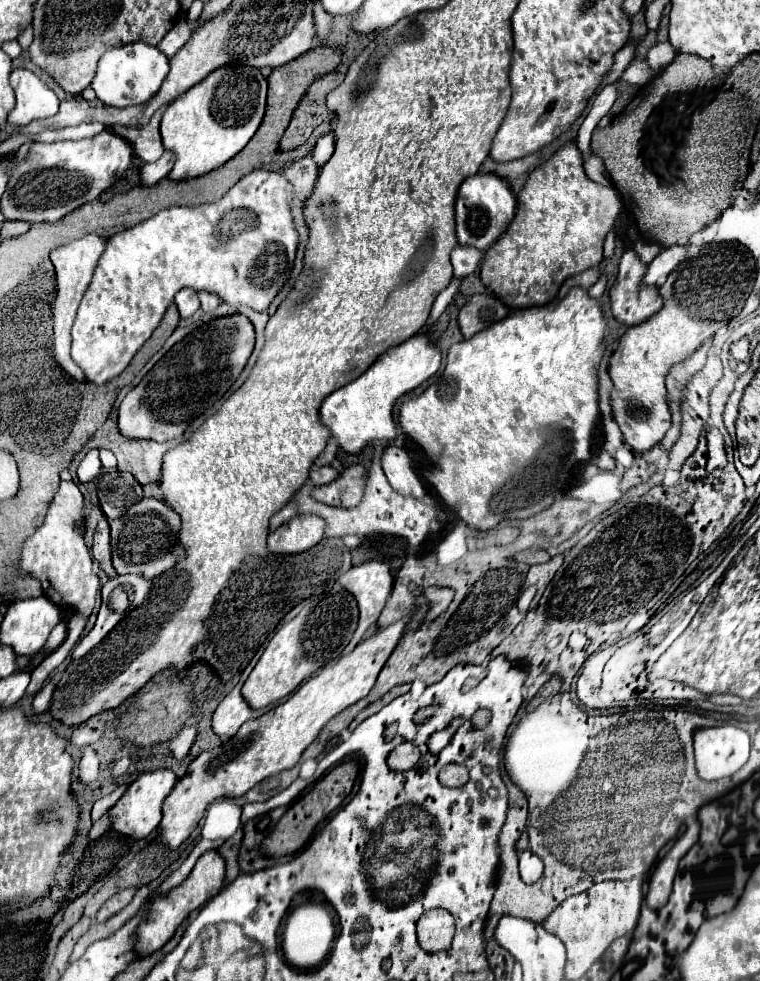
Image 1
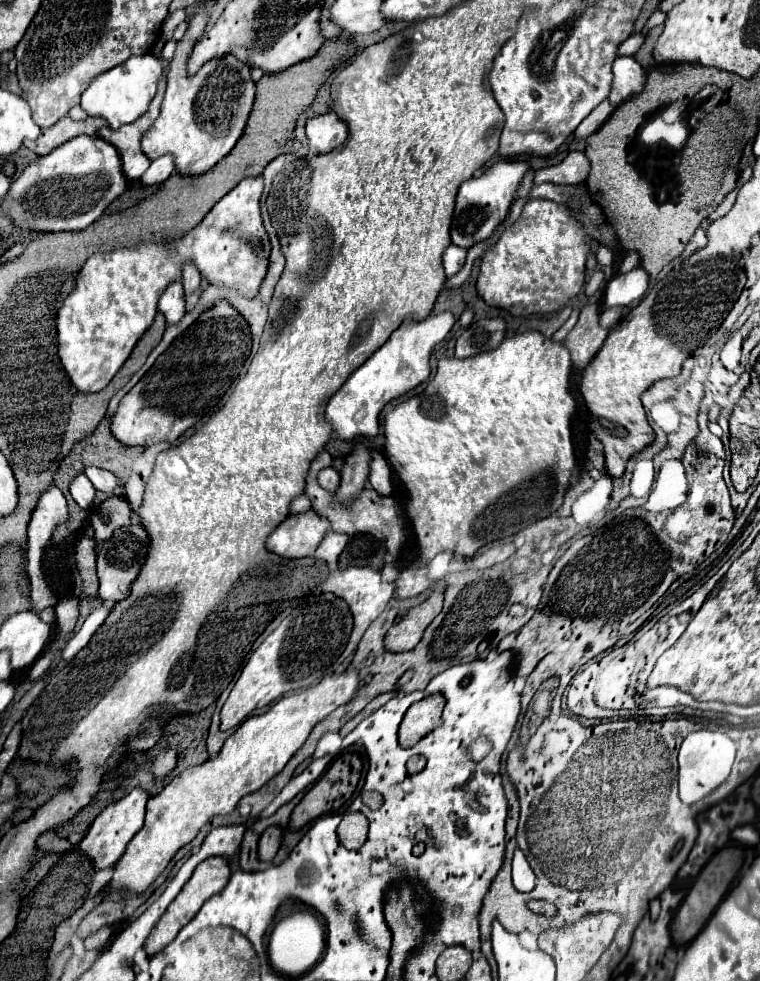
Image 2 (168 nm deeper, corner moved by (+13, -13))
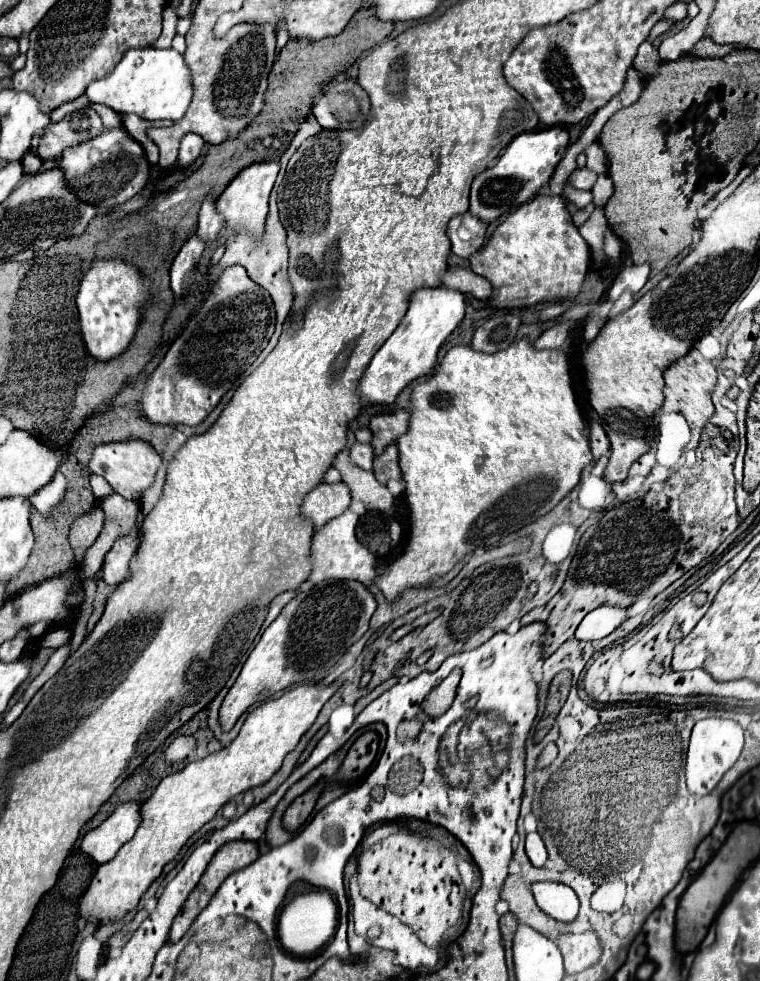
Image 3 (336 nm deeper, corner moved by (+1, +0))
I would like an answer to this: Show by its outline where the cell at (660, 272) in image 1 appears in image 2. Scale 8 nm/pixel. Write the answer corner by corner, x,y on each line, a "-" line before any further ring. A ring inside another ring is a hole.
642,267
614,277
604,291
606,307
628,307
634,301
640,301
648,289
648,279
650,277

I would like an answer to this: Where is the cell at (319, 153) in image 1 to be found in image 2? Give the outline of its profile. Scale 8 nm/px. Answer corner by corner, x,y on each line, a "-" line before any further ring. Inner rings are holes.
326,111
306,121
306,135
314,153
326,153
346,141
348,127
334,111

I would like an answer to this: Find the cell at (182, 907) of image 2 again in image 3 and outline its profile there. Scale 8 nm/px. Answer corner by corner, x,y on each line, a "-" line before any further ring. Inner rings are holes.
228,842
228,844
220,846
218,852
214,854
214,858
210,860
206,872
202,874
198,886
190,892
190,896
188,896
188,900
184,902
182,910
180,910
178,916
174,918
172,928
170,928
170,942
178,942
178,940
186,934
186,930
190,928
190,924
194,922
194,918
196,918
196,916
206,908
206,904
210,902
210,898
214,896
214,892
220,888
220,884
222,884
222,882
224,882
232,872
242,870
242,868
246,868
248,864
252,864
252,862
258,858
258,854
260,854
260,852
258,852
258,846
256,846
254,842

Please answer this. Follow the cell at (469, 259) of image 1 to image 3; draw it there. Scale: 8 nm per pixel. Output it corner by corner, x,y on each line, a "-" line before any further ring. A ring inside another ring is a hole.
470,212
456,216
448,224
448,238
452,242
452,252
460,258
470,258
476,254
486,236
486,224
470,216

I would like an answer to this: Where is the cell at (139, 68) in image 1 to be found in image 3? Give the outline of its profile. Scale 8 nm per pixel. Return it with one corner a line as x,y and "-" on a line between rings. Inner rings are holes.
174,48
128,50
116,68
86,88
90,102
110,106
118,114
138,114
144,120
180,120
192,98
190,74
184,58

